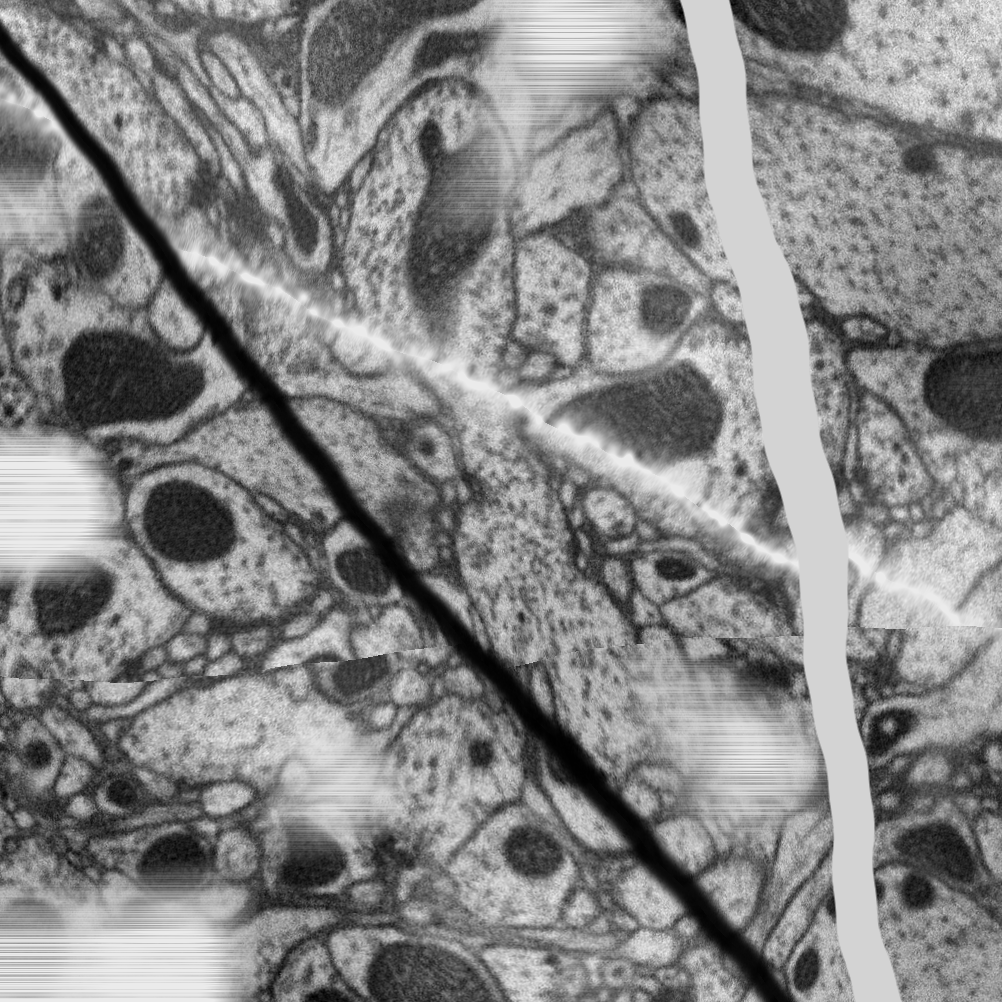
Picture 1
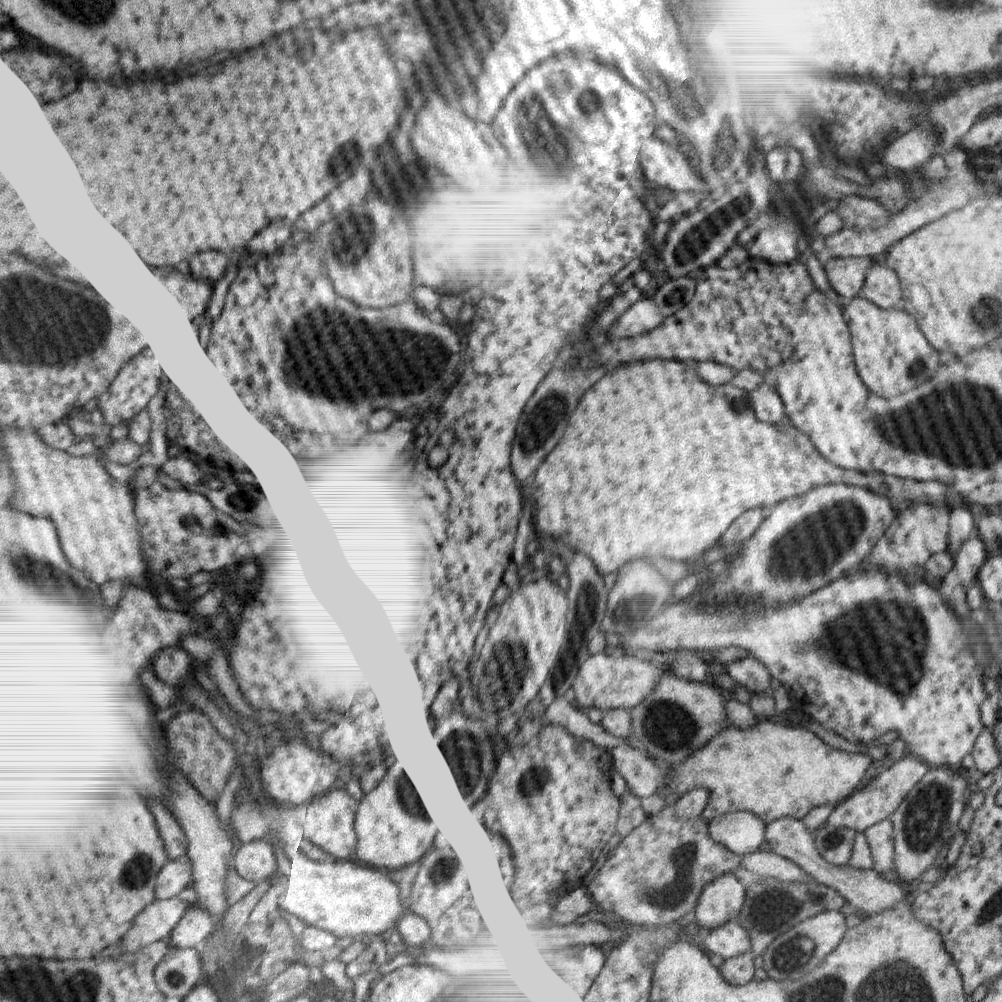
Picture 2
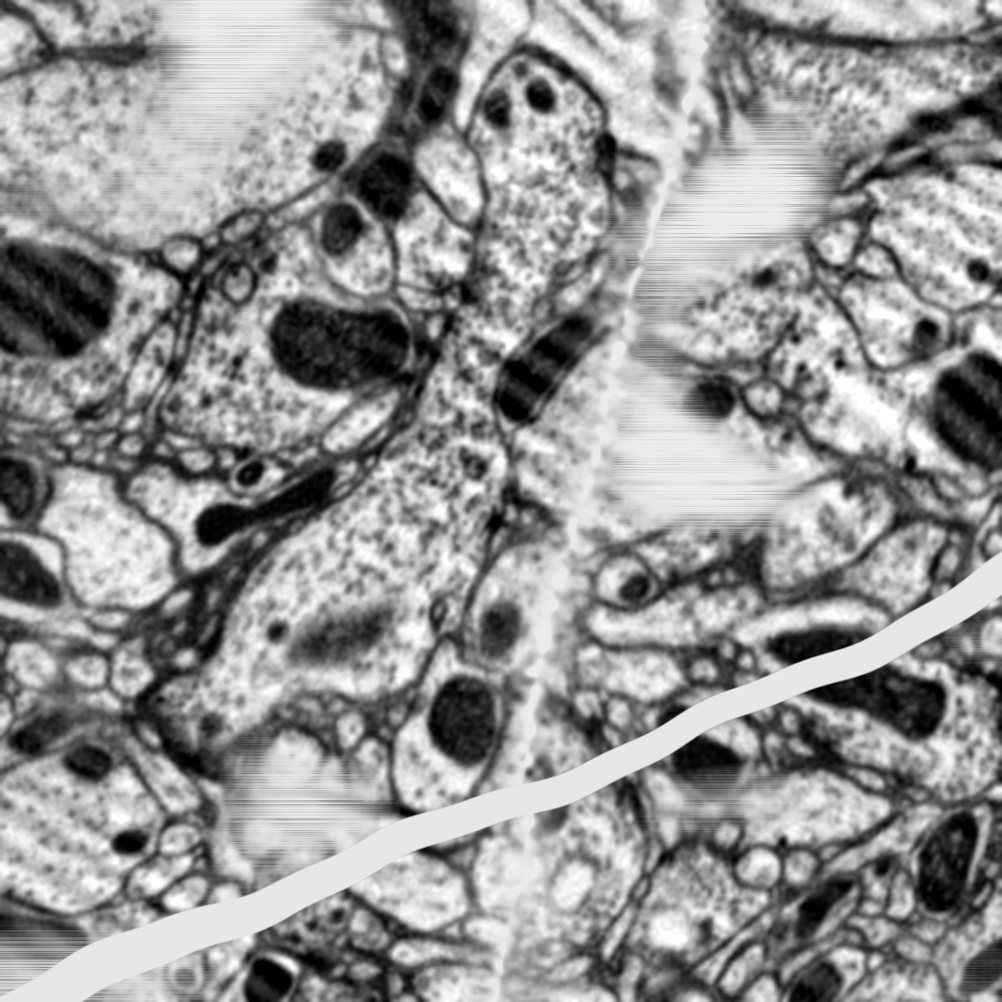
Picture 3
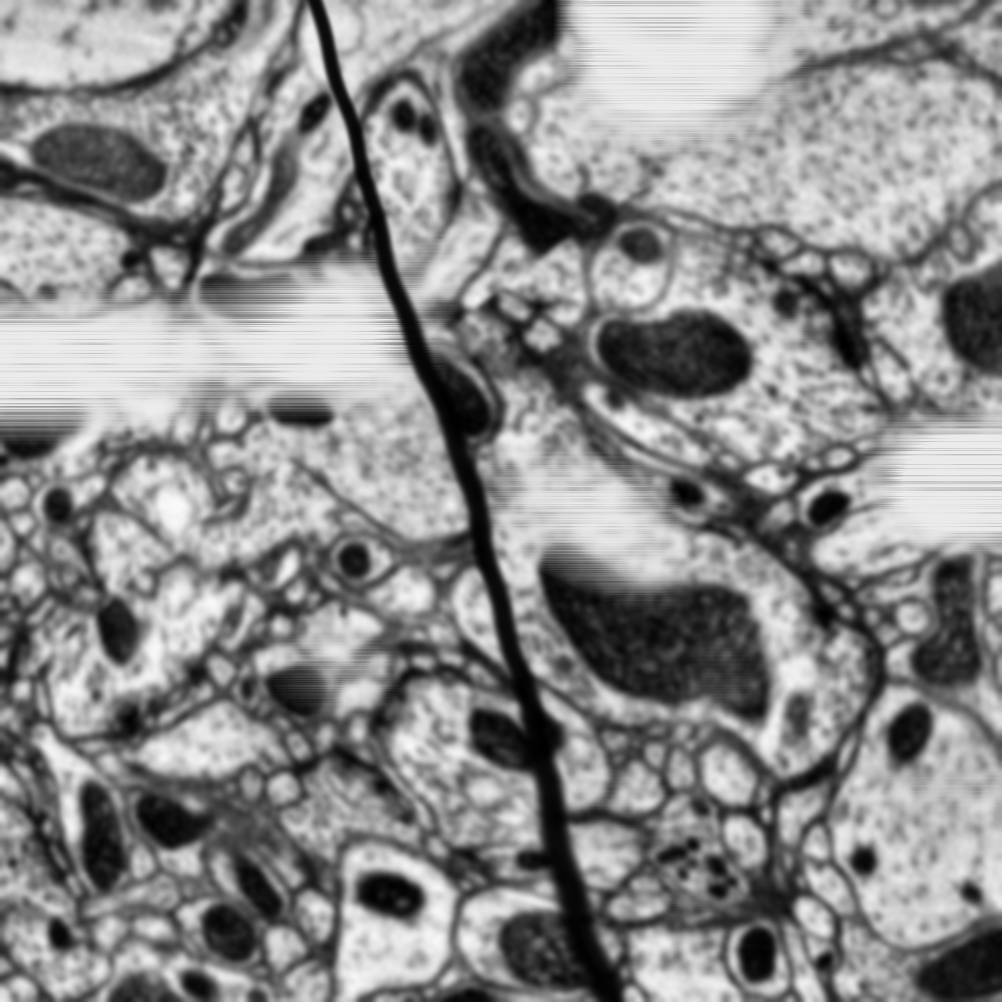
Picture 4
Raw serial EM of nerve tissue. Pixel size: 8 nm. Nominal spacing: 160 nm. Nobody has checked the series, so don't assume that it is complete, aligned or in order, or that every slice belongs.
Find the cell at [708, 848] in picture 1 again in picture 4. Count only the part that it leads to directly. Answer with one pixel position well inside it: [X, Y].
[728, 778]

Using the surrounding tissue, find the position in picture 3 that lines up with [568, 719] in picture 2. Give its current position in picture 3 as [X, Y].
[563, 708]

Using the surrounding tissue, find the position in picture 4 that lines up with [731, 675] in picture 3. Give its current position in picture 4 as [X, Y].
[274, 634]

